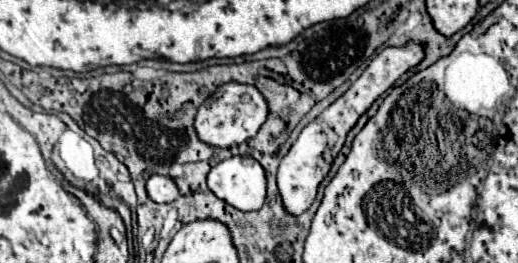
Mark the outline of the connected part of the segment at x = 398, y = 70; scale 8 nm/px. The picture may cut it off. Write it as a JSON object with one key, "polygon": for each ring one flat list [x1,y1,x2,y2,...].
{"polygon":[[407,42,405,46,385,48,363,70,363,74,357,78,357,82,353,82,351,88,341,98,337,98,329,108,325,108,321,112,321,120,317,116,313,122,309,122,301,130,299,138,295,140,295,144,291,146,287,156,281,160,281,166,277,172,277,186,279,186,283,204,289,214,299,216,313,204,321,180,329,174,335,156,341,152,343,142,345,142,349,130,357,124,359,116,363,116,369,110,369,106,399,80,399,76,403,76,409,68,417,66,423,58,425,58,425,44,421,44,421,42]]}

